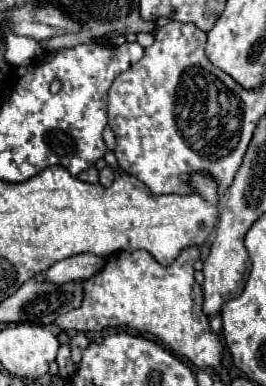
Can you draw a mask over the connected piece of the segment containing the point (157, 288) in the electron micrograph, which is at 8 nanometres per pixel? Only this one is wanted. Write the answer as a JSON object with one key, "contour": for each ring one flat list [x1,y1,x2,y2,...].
{"contour":[[191,246,187,250,183,250,179,254,179,258,163,268,161,264,157,264,149,252,145,250,135,250,135,252,117,252,105,258,105,266,91,278,81,280,83,286,83,304,63,316,57,318,57,326,63,330,79,330,79,332,99,332,107,326,127,326,133,328,137,332,147,332,153,334,155,338,159,338,165,346,169,346,175,354,187,358,193,366,197,368,209,368,209,366,217,366,221,362,221,342,217,338,217,334,211,332,209,328,209,320,205,316,205,312,201,310,199,304,199,286,195,284,193,278,193,264,199,260,199,246]]}

